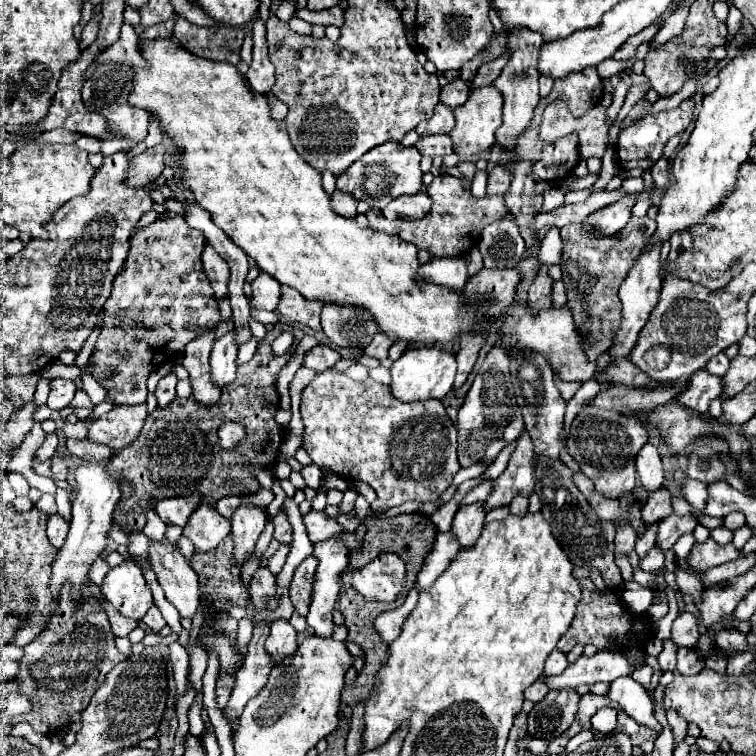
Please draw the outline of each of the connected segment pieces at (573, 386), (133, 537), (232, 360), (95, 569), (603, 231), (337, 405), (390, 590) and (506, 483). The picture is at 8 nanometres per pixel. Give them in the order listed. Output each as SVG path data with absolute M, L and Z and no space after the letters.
M554 373L554 383L566 401L570 401L574 397L574 393L582 387L582 381L564 381L558 373Z
M142 531L128 533L128 537L130 537L128 551L130 551L132 559L136 559L136 557L144 557L144 559L148 559L148 543L150 543L150 539L148 539Z
M236 331L226 333L224 337L220 337L214 347L212 347L212 355L210 355L210 367L212 367L212 381L216 387L226 387L236 379L236 355L238 355L238 347L234 343L236 339Z
M96 559L96 561L92 563L92 567L90 567L88 579L92 579L94 585L102 585L102 579L104 579L104 575L108 573L108 569L110 569L110 567L106 565L104 559Z
M628 193L620 201L616 201L612 205L608 205L608 207L588 215L586 223L592 227L592 233L596 237L600 237L600 235L614 235L620 229L624 229L626 223L630 221L630 209L636 203L636 197L638 195Z
M338 371L318 373L304 391L300 405L304 421L304 447L318 467L332 469L352 481L364 481L376 491L376 501L370 505L374 511L386 511L406 501L436 501L452 483L460 463L456 459L456 427L450 421L442 401L428 399L420 403L398 401L388 385L374 379L354 381Z
M394 553L378 555L362 569L344 569L344 585L352 585L368 601L394 601L404 581L404 561Z
M524 431L518 439L518 447L508 463L508 469L494 481L494 489L484 501L486 511L508 507L516 495L530 497L534 493L534 457L536 453L532 439Z

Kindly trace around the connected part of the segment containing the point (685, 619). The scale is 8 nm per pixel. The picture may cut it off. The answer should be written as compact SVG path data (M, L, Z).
M680 613L672 625L672 641L682 647L694 649L700 641L700 631L696 617L692 613Z

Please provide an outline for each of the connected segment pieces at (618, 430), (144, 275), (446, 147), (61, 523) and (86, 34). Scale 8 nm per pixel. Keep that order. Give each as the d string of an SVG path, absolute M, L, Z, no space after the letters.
M576 415L570 427L568 453L578 461L582 473L592 479L596 491L608 499L632 493L636 483L636 455L648 443L648 431L636 417L614 415Z
M170 211L158 215L158 219L156 219L152 225L142 227L140 231L136 231L136 233L130 237L130 253L128 253L128 259L126 259L126 263L124 263L124 269L122 269L122 271L116 275L116 279L114 279L114 289L112 289L112 295L108 297L108 303L104 303L104 319L102 319L102 323L100 323L100 335L98 335L96 347L94 347L94 351L92 351L92 355L90 355L90 361L88 361L88 365L92 365L90 373L92 373L94 379L106 389L106 399L112 401L114 405L138 405L138 403L144 403L144 397L146 397L146 375L150 375L152 369L158 367L158 365L162 365L164 361L170 361L170 359L174 359L178 353L184 353L186 345L188 345L192 339L196 339L196 337L202 335L204 331L214 329L214 327L218 325L218 321L220 321L218 303L212 299L212 287L208 287L208 277L204 275L202 259L200 259L200 257L202 257L202 251L204 251L204 245L206 245L204 235L202 235L200 231L192 229L180 213L170 213Z
M430 135L430 137L420 137L418 143L414 145L420 155L428 155L428 157L444 157L444 155L450 155L454 153L452 151L452 141L448 135Z
M50 515L48 519L48 527L46 527L46 533L48 533L48 539L50 543L60 549L64 545L64 539L66 539L66 533L68 533L68 523L60 517L60 515Z
M92 17L90 23L84 27L82 37L80 37L80 49L88 49L94 41L96 41L96 33L98 33L98 17Z

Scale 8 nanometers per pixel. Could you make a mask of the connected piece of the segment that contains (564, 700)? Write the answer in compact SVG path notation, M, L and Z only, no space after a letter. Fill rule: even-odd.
M552 689L528 713L528 735L552 741L574 721L580 695L574 689Z

